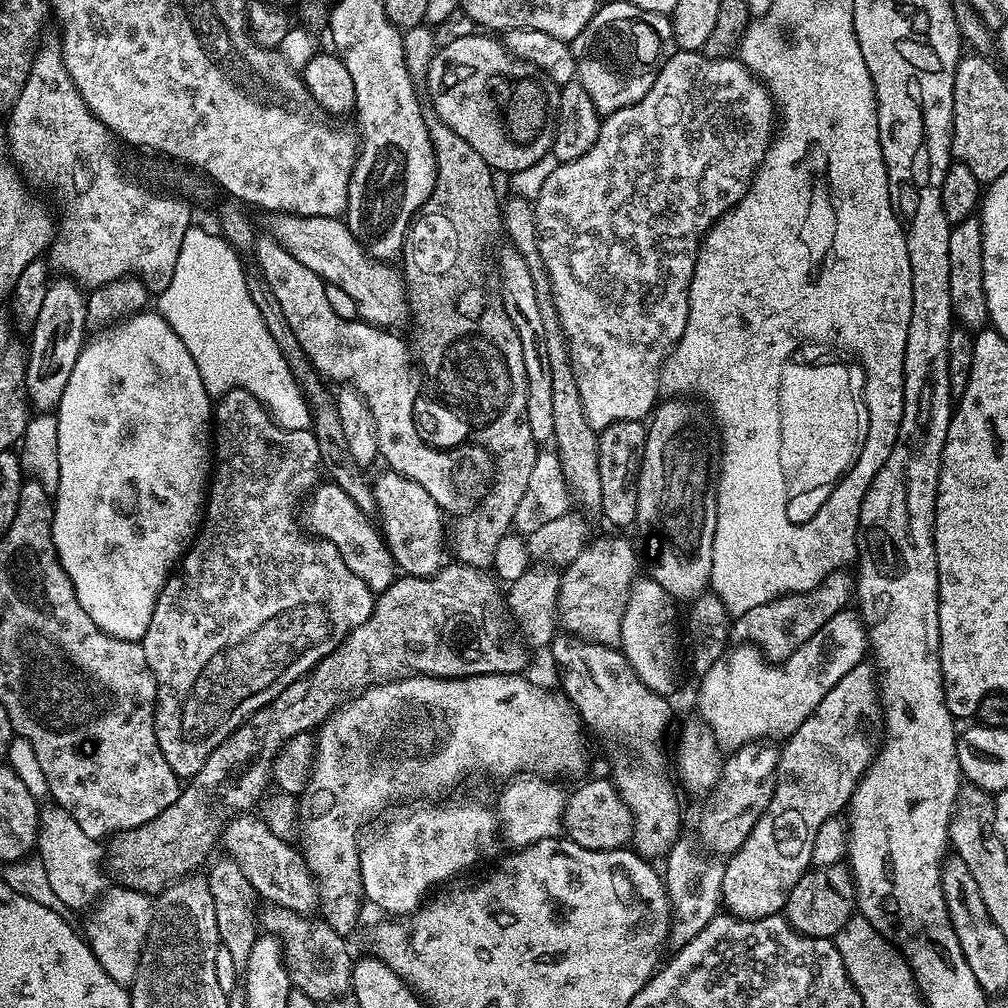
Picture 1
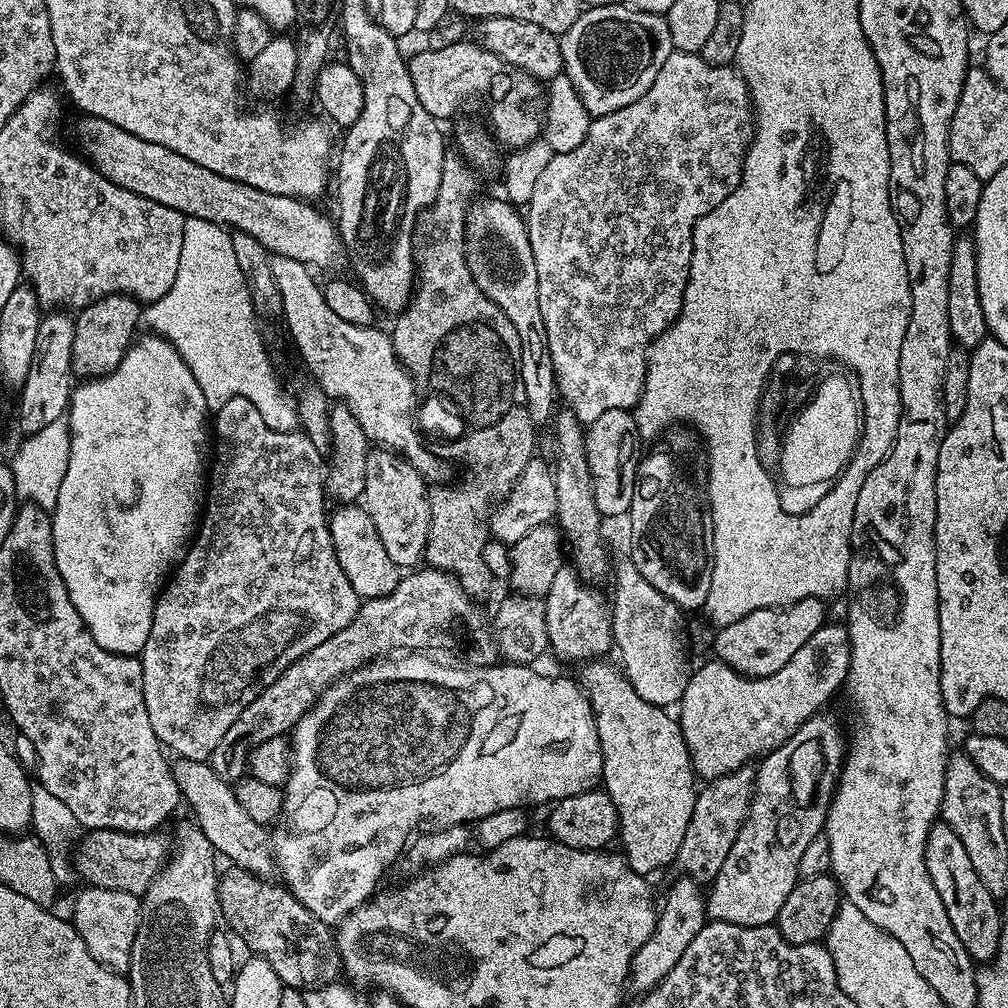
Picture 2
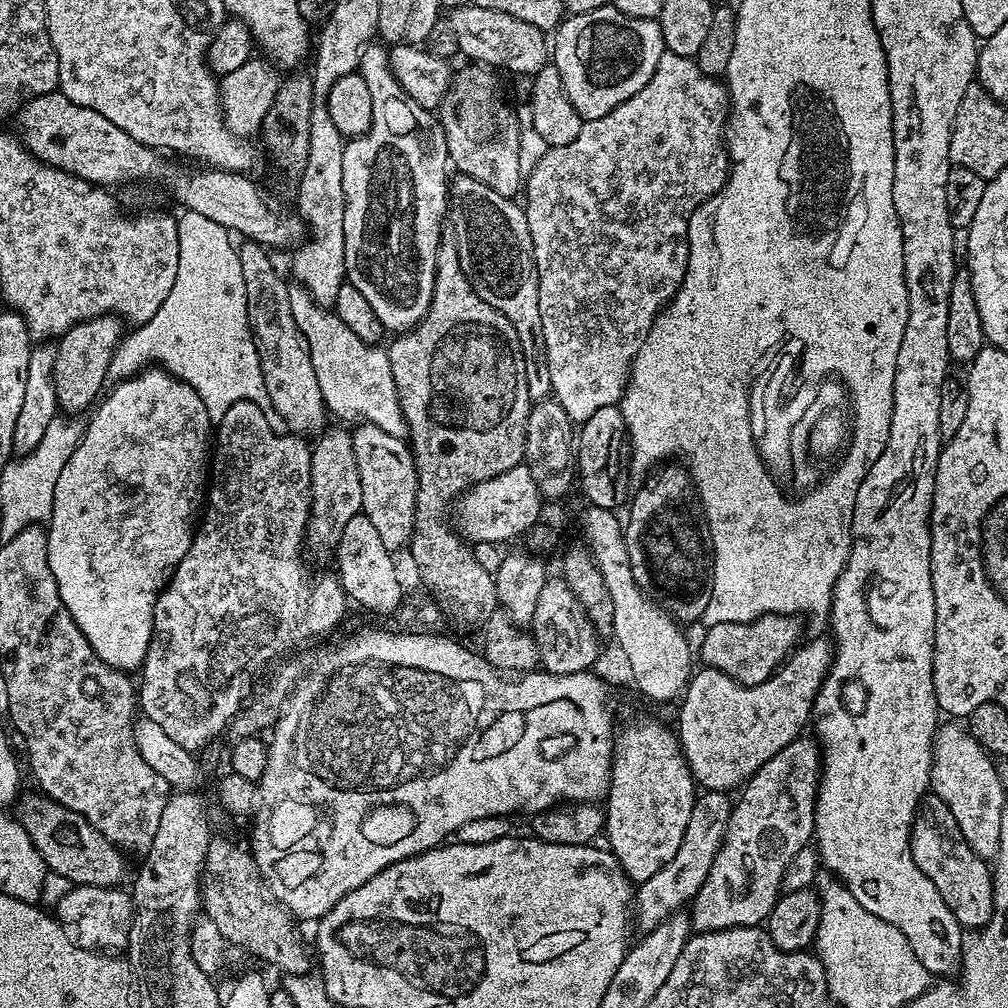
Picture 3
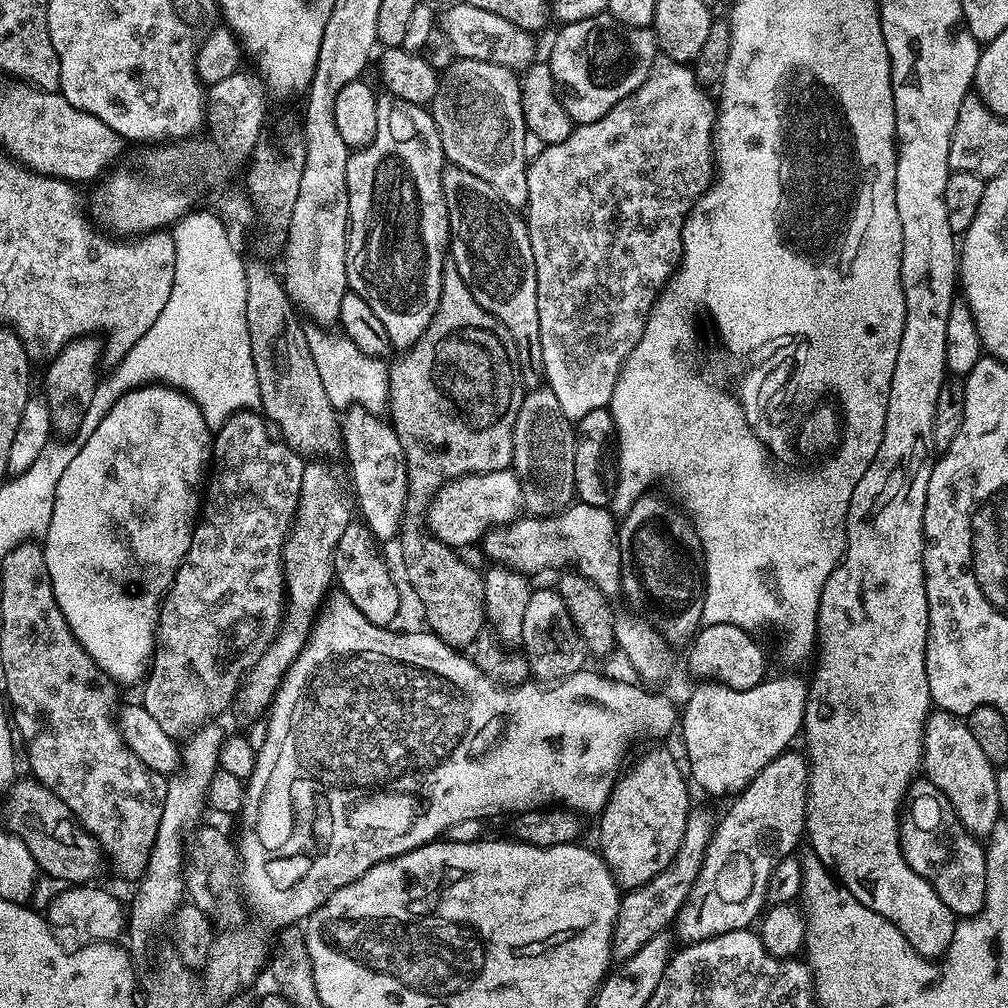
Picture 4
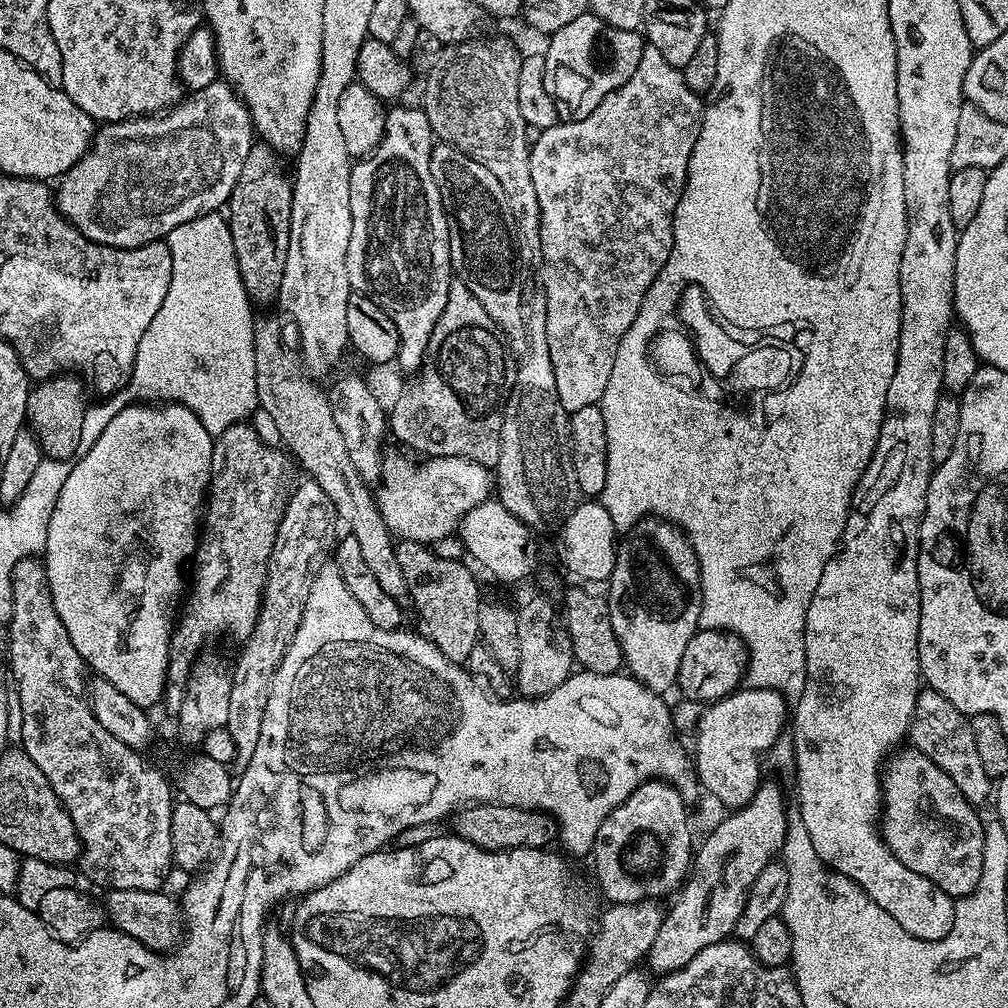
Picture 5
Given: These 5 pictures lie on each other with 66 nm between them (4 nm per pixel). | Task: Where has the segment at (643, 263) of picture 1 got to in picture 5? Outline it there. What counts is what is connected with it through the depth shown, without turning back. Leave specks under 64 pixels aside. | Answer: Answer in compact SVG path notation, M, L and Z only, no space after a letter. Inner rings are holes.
M645 43L642 59L638 61L638 70L630 74L630 82L626 82L618 90L606 94L602 102L586 118L581 120L565 120L554 126L543 129L538 142L530 147L530 179L534 181L534 191L538 194L538 210L540 211L540 247L538 255L544 259L544 269L540 276L544 279L542 291L546 298L546 338L550 346L550 362L554 366L554 382L558 386L558 398L564 411L571 414L582 410L582 406L599 404L606 390L606 382L610 382L610 370L614 370L614 358L618 354L618 346L630 326L634 326L634 318L638 318L638 310L642 306L642 298L646 290L658 278L662 266L670 258L670 250L674 242L674 218L676 207L684 193L684 183L688 177L690 154L694 150L694 142L700 133L700 117L702 115L701 97L686 86L686 78L681 69L670 66L653 44Z

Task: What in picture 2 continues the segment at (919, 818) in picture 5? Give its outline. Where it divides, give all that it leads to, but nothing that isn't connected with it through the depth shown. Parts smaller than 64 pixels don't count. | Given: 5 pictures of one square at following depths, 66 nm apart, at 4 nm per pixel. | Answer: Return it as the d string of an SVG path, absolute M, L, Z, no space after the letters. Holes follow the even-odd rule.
M945 822L932 825L926 850L926 870L930 874L930 882L938 890L942 898L942 906L946 906L946 914L950 914L950 926L954 926L954 934L958 934L958 942L967 950L976 962L991 962L996 958L998 946L1002 943L1000 936L1000 908L997 897L988 891L982 878L978 876L966 849L958 834Z

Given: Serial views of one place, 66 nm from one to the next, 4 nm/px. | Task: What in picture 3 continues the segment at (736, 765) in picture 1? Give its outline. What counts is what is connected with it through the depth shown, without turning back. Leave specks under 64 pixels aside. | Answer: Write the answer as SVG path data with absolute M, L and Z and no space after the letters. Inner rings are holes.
M701 791L690 810L690 822L686 822L686 834L682 834L682 846L678 846L678 854L674 854L674 858L670 858L670 862L666 862L658 874L635 889L634 924L641 928L641 933L654 930L666 918L695 900L702 882L706 882L706 874L710 874L710 866L714 866L714 858L722 846L732 817L734 804L728 798L728 792Z

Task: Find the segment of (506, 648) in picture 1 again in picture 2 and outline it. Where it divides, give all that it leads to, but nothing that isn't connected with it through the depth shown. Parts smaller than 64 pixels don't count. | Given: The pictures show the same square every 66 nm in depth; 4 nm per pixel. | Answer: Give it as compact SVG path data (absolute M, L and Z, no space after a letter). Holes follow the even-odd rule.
M424 566L401 575L398 586L394 586L390 594L364 600L360 613L345 628L333 632L322 646L314 646L314 650L291 664L265 692L250 702L250 706L246 706L246 710L242 710L242 714L238 714L234 726L222 734L222 742L214 746L210 757L218 778L227 782L245 779L253 748L275 736L291 733L329 684L343 680L365 662L387 657L397 650L441 648L444 652L464 652L468 659L465 661L477 668L497 663L497 646L489 617L484 617L483 610L476 604L479 603L466 594L459 580L449 572ZM93 828L81 835L74 849L74 872L84 879L85 885L106 890L126 890L126 894L143 897L147 888L170 855L170 840L163 836L163 831L119 832L109 828Z

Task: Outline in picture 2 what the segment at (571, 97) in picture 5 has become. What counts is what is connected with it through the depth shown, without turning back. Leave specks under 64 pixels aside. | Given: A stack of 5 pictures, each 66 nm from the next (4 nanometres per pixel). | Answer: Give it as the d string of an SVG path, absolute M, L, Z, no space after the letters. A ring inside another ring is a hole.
M613 2L601 8L585 7L580 16L570 26L570 30L559 37L562 58L564 59L563 75L574 82L578 94L582 98L582 106L586 106L588 115L595 118L605 116L614 110L622 110L622 106L630 106L658 78L658 70L662 70L662 62L670 58L673 52L672 39L668 22L664 16L655 16L628 8L623 2Z

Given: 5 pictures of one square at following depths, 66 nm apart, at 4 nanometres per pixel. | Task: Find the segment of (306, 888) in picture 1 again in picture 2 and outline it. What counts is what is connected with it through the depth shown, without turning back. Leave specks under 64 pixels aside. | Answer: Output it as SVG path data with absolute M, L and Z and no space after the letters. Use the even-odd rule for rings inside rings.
M177 759L172 764L172 777L178 782L178 790L180 791L183 803L192 807L195 823L200 825L202 834L206 834L206 838L212 847L216 849L221 857L224 856L229 861L229 865L237 868L245 868L250 874L261 878L268 878L271 872L274 872L274 840L270 835L269 829L263 824L254 822L254 818L250 818L250 814L246 814L246 810L242 810L242 806L238 802L233 785L218 778L211 763L203 760L181 760Z

